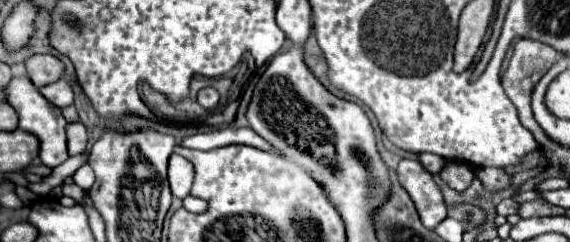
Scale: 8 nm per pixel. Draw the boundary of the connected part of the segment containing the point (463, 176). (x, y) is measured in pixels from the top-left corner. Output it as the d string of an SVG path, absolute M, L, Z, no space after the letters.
M448 165L440 172L447 185L459 192L467 189L475 178L475 173L465 165Z

